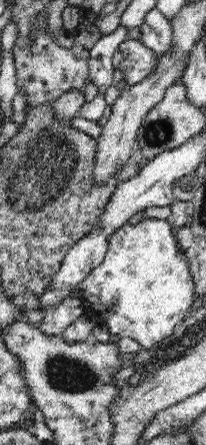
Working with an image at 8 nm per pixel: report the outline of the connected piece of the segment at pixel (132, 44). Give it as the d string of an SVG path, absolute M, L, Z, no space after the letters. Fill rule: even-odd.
M126 40L120 44L123 60L118 68L124 75L128 86L139 84L156 73L159 66L158 53L145 46L139 40Z

